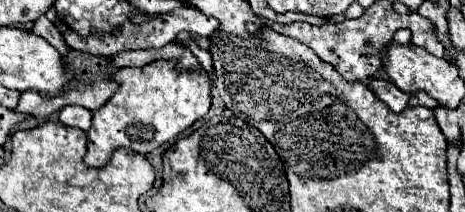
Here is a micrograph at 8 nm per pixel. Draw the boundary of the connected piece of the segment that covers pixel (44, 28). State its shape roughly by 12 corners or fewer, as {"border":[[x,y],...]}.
{"border":[[40,16],[30,28],[34,34],[50,42],[60,54],[68,54],[64,42],[58,28]]}

